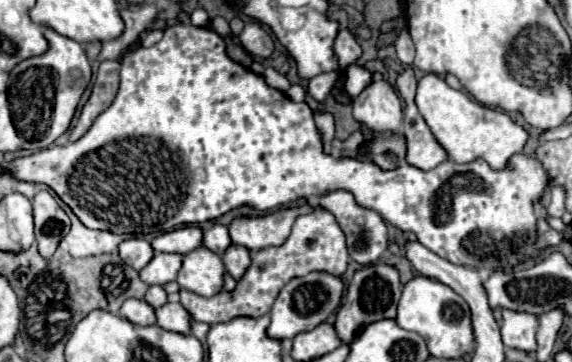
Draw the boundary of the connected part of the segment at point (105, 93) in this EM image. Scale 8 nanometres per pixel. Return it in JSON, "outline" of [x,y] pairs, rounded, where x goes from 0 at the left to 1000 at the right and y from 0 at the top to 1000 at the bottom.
{"outline":[[[180,169],[173,180],[173,202],[166,213],[159,268],[138,318],[135,345],[124,362],[124,390],[142,384],[156,362],[163,334],[198,285],[208,246],[208,185],[212,185],[208,169]]]}

